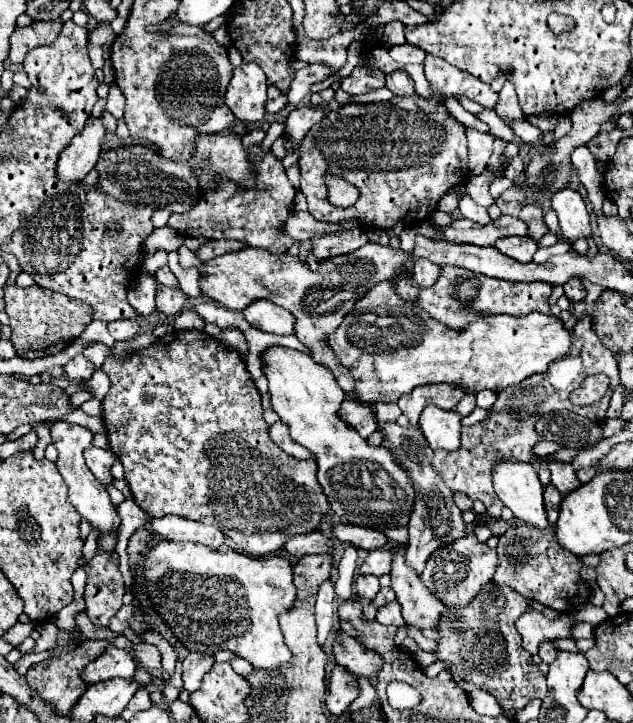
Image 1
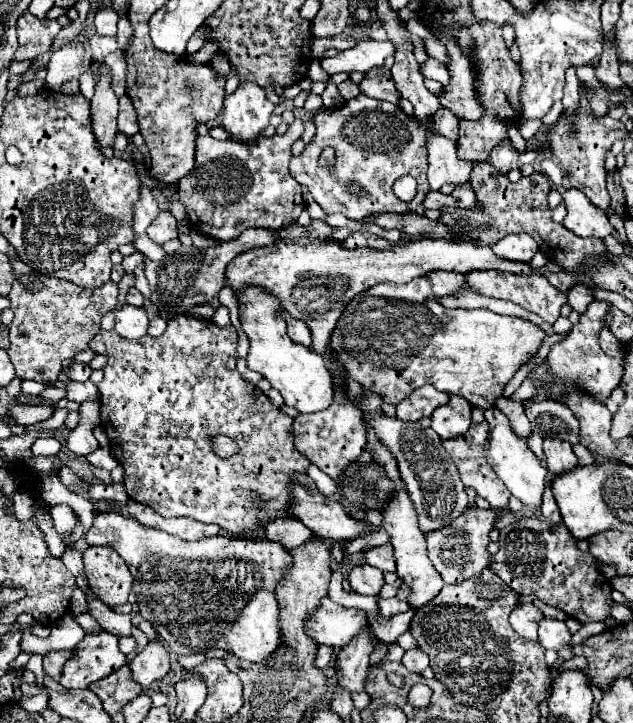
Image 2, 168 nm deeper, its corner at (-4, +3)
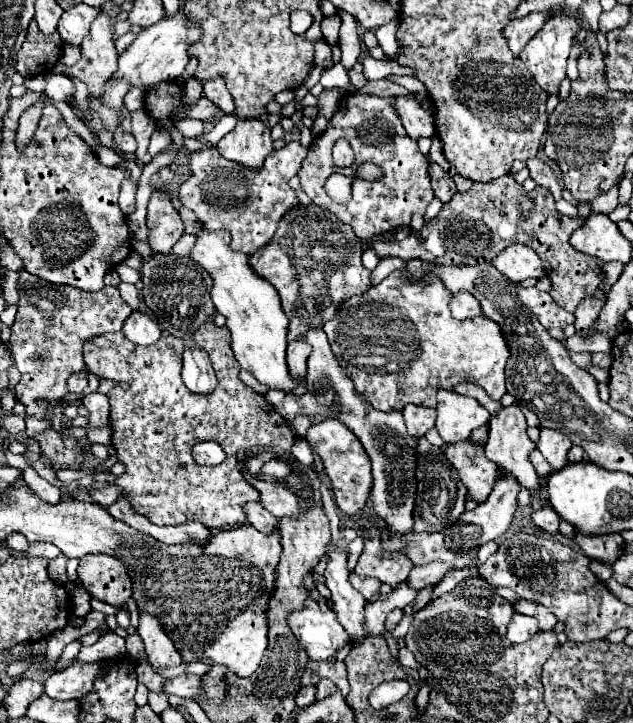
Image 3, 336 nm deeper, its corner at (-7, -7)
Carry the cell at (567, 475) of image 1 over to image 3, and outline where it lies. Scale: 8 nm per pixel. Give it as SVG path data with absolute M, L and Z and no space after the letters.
M541 428L541 438L539 438L539 452L545 456L545 460L551 464L553 470L563 470L569 460L567 460L567 452L571 448L571 440L563 434L559 434L557 430L549 430L549 428Z

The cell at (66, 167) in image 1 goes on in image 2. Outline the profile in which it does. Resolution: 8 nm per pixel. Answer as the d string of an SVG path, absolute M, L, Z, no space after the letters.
M92 60L92 74L96 76L96 88L90 100L94 136L98 140L98 146L114 146L114 136L118 132L118 96L112 90L110 68L100 60Z

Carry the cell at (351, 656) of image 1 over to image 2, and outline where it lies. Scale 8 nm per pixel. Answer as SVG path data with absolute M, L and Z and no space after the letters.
M328 596L306 618L306 634L316 644L344 648L366 624L366 612L334 604Z

